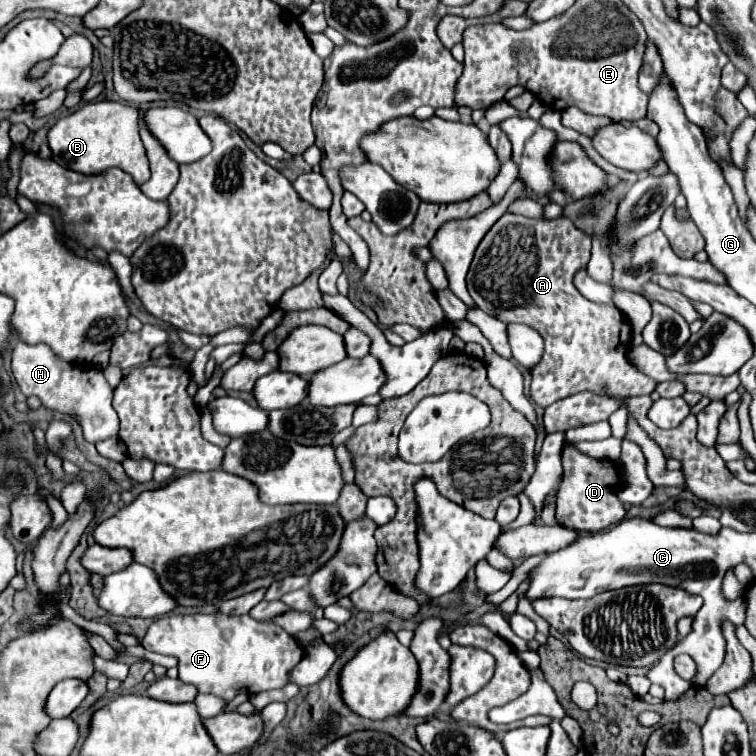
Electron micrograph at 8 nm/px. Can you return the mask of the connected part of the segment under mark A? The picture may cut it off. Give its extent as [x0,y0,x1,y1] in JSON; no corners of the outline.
[467,213,657,407]

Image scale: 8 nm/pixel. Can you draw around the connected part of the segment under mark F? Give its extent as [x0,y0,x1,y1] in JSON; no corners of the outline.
[141,615,303,701]

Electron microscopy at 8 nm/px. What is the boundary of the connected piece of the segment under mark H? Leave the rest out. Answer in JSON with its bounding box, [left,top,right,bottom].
[13,341,119,443]

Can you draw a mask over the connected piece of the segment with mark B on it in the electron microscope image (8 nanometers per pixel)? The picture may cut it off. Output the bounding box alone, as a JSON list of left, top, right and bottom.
[47,101,149,185]

